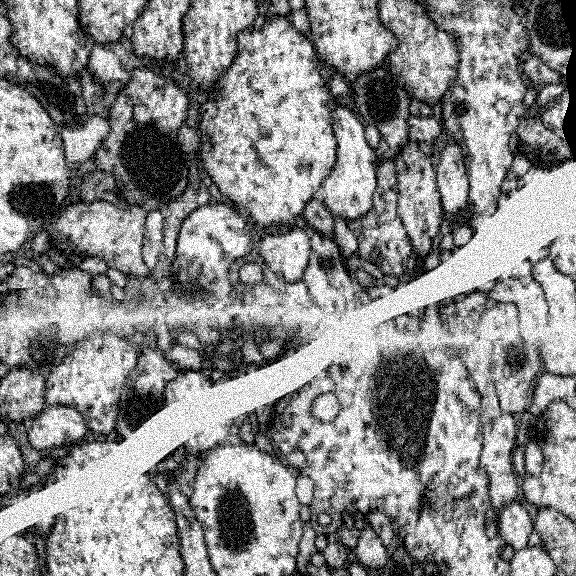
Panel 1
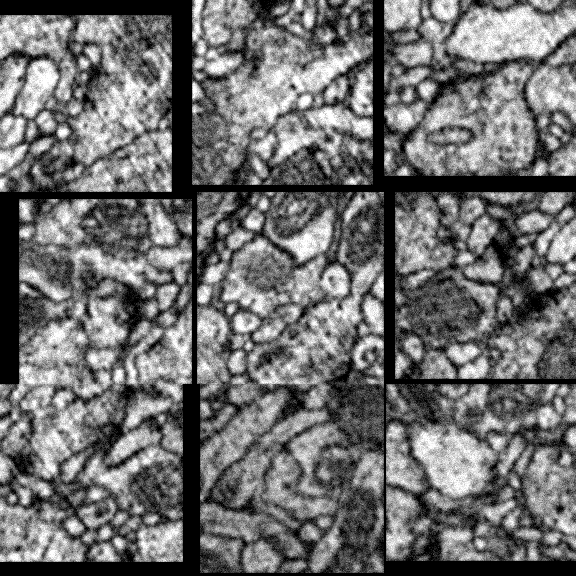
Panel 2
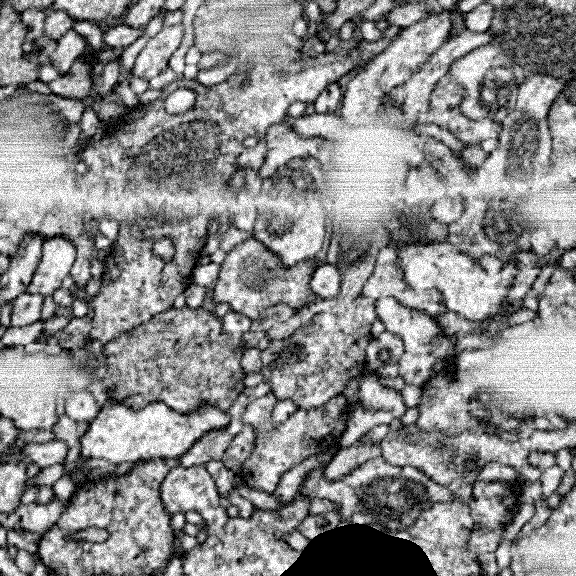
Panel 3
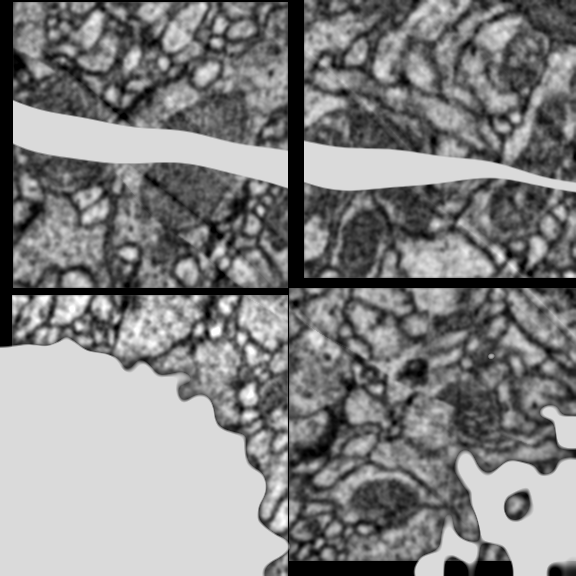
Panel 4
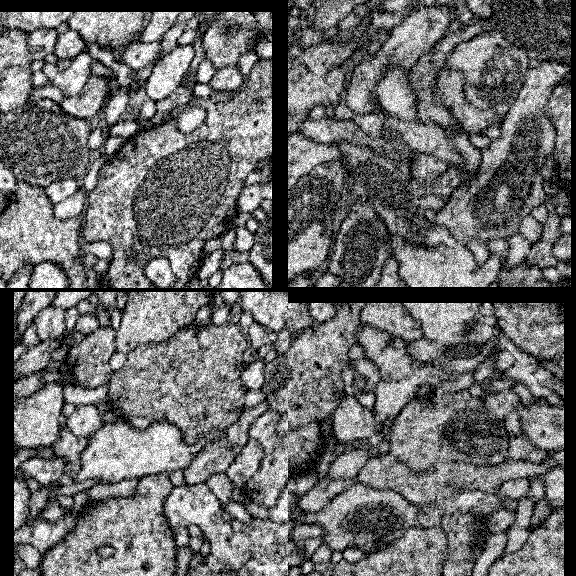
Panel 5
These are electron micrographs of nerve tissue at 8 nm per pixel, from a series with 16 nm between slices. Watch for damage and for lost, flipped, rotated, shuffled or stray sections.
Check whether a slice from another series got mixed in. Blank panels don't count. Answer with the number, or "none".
1

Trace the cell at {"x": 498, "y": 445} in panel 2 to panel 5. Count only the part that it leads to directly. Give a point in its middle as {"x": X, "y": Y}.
{"x": 481, "y": 253}

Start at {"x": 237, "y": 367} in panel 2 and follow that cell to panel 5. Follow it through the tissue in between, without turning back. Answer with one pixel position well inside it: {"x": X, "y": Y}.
{"x": 252, "y": 377}

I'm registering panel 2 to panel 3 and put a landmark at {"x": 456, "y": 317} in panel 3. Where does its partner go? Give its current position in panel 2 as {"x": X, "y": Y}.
{"x": 439, "y": 495}

